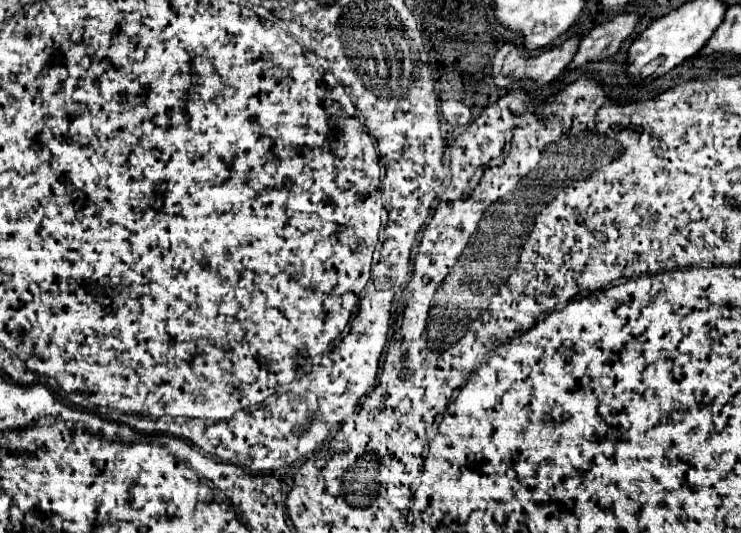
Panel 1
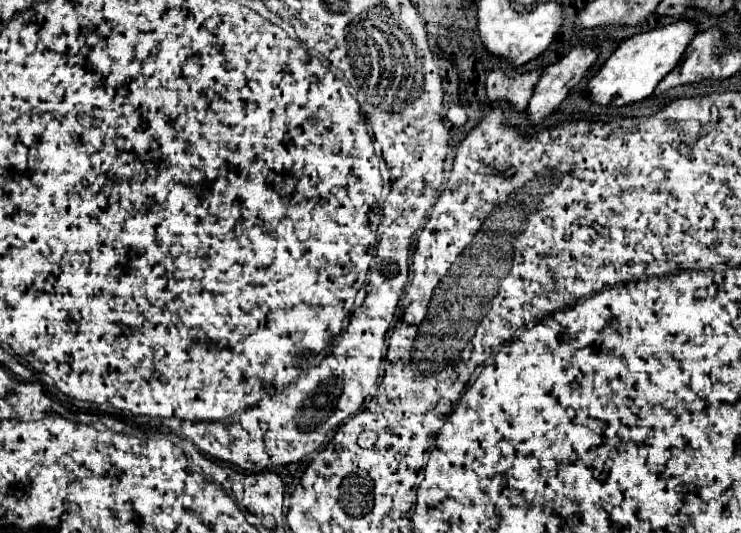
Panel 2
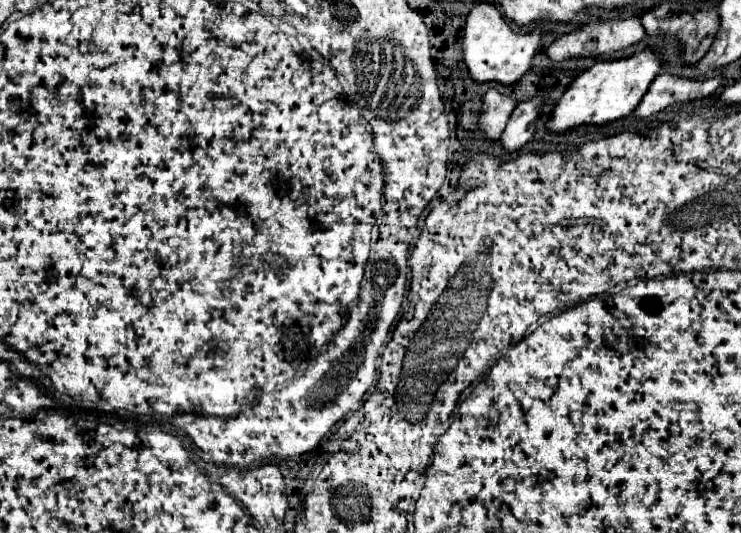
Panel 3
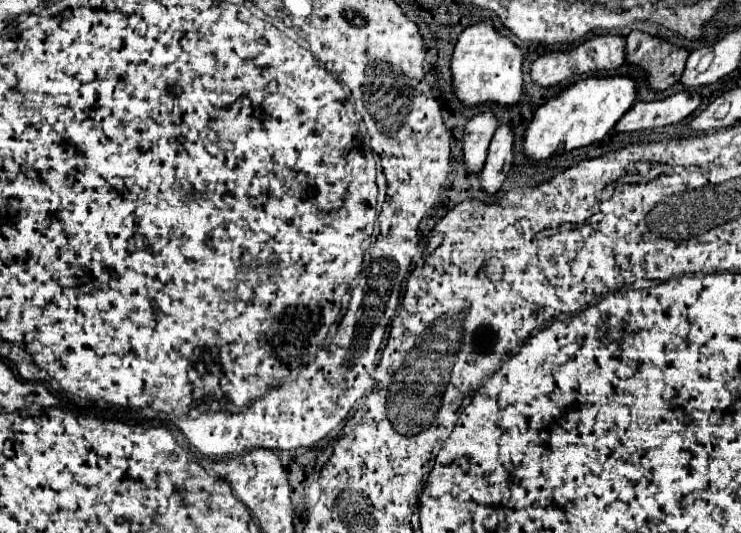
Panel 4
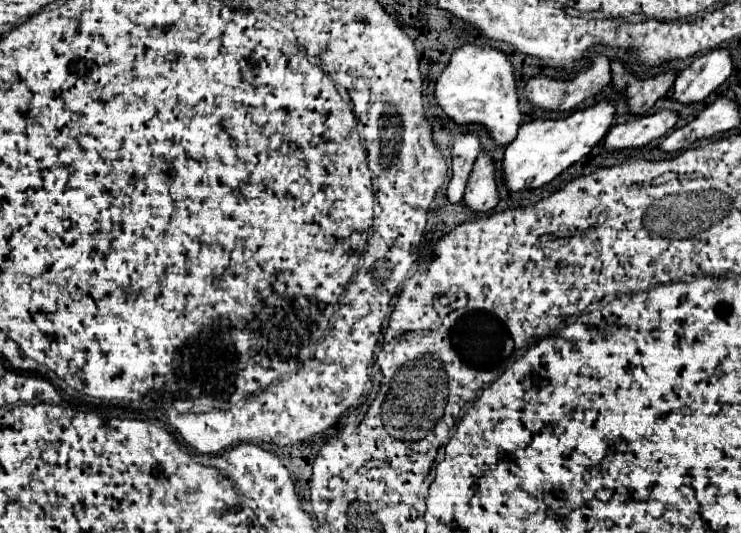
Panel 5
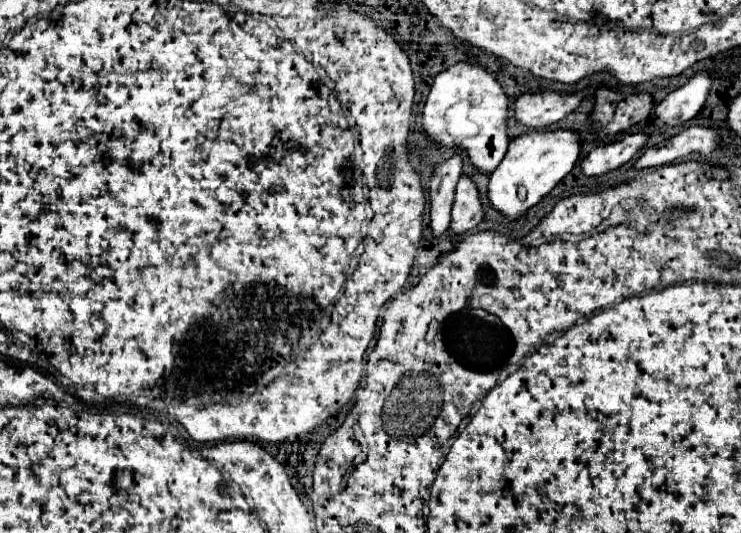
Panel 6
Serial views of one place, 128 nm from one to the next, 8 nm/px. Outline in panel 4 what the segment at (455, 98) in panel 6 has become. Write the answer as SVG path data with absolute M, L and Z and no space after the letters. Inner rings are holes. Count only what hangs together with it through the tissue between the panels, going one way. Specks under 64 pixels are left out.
M480 20L468 26L456 42L450 64L454 92L458 100L462 100L468 106L482 102L494 102L504 108L514 106L522 94L522 64L524 64L522 50L508 36L502 36L494 28L492 20Z

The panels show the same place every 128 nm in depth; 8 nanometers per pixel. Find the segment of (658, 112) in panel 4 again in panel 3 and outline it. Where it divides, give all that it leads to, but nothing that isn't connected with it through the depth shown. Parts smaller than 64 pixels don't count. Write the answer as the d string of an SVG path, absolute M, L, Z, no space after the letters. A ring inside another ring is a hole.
M660 74L650 84L646 96L642 98L640 106L634 110L638 118L648 118L674 102L686 102L694 98L710 96L720 84L724 76L702 78L702 80L688 80L680 78L678 74Z

